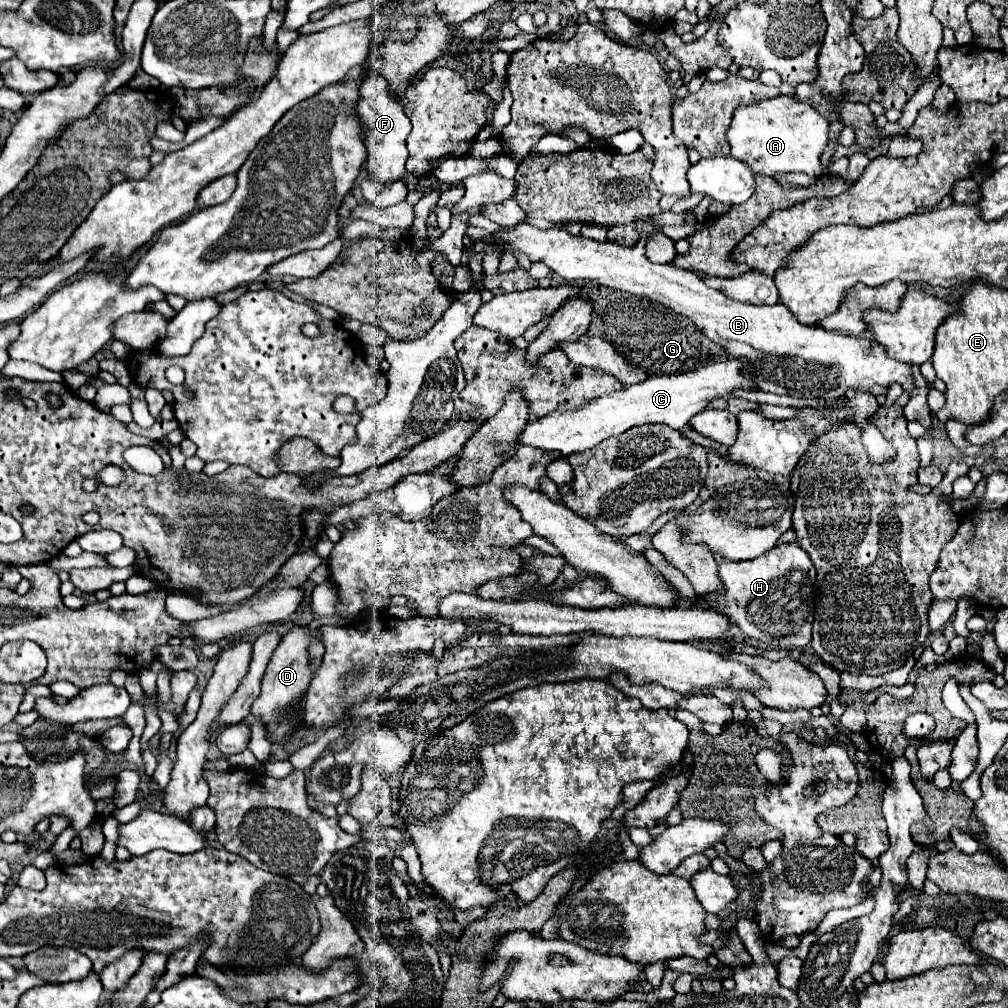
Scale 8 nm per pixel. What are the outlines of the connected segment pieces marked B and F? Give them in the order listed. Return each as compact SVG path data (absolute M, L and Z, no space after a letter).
M521 223L509 229L499 229L493 235L489 235L491 243L487 243L485 239L477 239L473 241L473 245L469 247L469 257L473 255L497 255L501 257L503 253L523 253L527 255L533 263L541 261L545 263L555 275L563 277L565 281L573 281L573 279L587 279L599 285L607 285L611 289L619 289L619 291L627 291L639 297L647 297L651 301L657 301L669 309L673 309L679 315L687 315L695 327L699 327L711 341L719 343L727 353L735 355L735 357L749 357L751 359L751 381L761 389L761 391L769 391L769 393L777 393L777 395L791 395L791 397L809 397L809 399L833 399L833 397L841 397L847 389L857 389L857 391L865 391L865 393L873 393L877 395L887 395L887 389L893 383L899 383L903 387L903 391L911 393L913 391L913 373L911 373L911 365L907 363L899 363L895 359L891 359L885 353L885 347L877 345L877 341L869 341L869 339L861 339L861 337L849 337L849 335L839 335L821 327L809 327L809 325L801 325L797 321L797 317L793 317L789 313L789 309L785 309L785 305L777 303L777 305L751 305L751 303L741 303L741 301L733 301L729 297L725 297L721 291L707 287L695 273L677 269L673 265L655 265L645 257L645 243L639 241L633 249L617 245L613 241L605 241L599 243L595 239L587 239L583 235L573 237L569 235L565 229L539 229L535 225L529 223Z
M363 67L363 73L365 77L361 83L357 113L361 119L365 147L367 147L366 169L371 179L375 179L377 183L397 181L405 175L405 161L407 161L405 139L411 131L411 121L403 111L403 101L389 93L387 81L379 73L371 71L369 67Z

